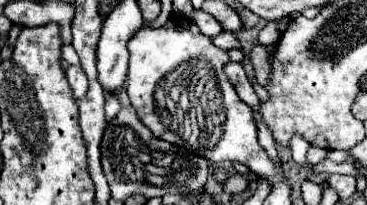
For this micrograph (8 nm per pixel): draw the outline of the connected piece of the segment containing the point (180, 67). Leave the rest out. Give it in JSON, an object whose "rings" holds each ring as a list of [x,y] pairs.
{"rings":[[[171,16],[171,20],[161,28],[143,26],[129,42],[129,74],[127,74],[127,94],[131,104],[137,110],[139,120],[153,132],[155,138],[161,138],[169,144],[183,146],[185,150],[203,156],[211,162],[241,162],[259,178],[267,178],[271,186],[279,182],[291,184],[289,176],[281,166],[277,166],[257,142],[257,126],[253,110],[237,96],[229,78],[223,72],[223,66],[229,62],[225,50],[217,48],[205,34],[199,32],[197,24],[183,16]]]}

